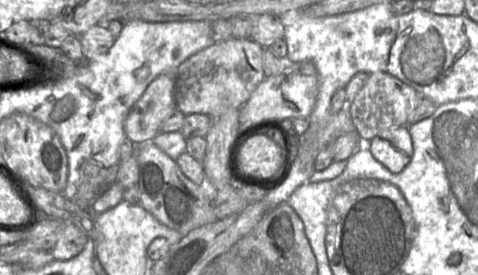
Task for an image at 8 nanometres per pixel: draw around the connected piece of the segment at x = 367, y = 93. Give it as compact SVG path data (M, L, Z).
M384 72L369 74L362 89L350 104L349 113L355 131L363 142L369 142L383 130L408 125L409 115L420 103L421 95L411 86Z

